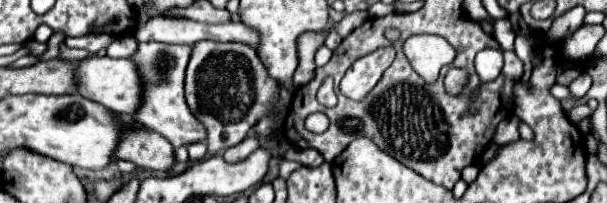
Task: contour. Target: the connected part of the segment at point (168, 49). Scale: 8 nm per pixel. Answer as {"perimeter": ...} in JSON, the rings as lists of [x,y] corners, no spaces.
{"perimeter":[[[138,42],[130,60],[138,66],[142,78],[142,106],[134,116],[142,126],[160,132],[174,148],[188,146],[206,138],[206,130],[190,112],[184,100],[184,72],[190,60],[194,44],[162,44],[162,42]]]}

